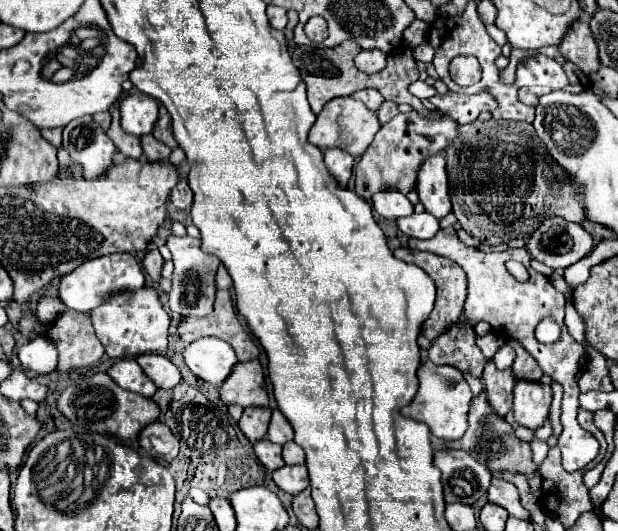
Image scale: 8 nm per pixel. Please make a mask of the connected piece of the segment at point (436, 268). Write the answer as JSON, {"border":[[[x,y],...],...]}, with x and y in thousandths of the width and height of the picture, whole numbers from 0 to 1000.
{"border":[[[646,465],[646,469],[636,473],[636,480],[639,480],[642,488],[649,488],[649,492],[662,492],[662,495],[668,495],[668,499],[688,507],[688,510],[697,518],[697,525],[704,529],[704,537],[707,537],[704,578],[701,578],[694,601],[691,601],[691,605],[684,608],[684,616],[681,616],[681,627],[684,627],[691,638],[704,638],[704,635],[714,631],[727,612],[733,612],[733,608],[743,605],[743,597],[746,597],[746,589],[749,589],[749,571],[752,571],[752,563],[756,563],[756,518],[752,518],[752,510],[749,510],[739,495],[733,495],[733,492],[727,492],[727,488],[720,488],[720,484],[710,484],[710,480],[704,480],[704,476],[688,476],[688,473],[668,473],[668,469]]]}

